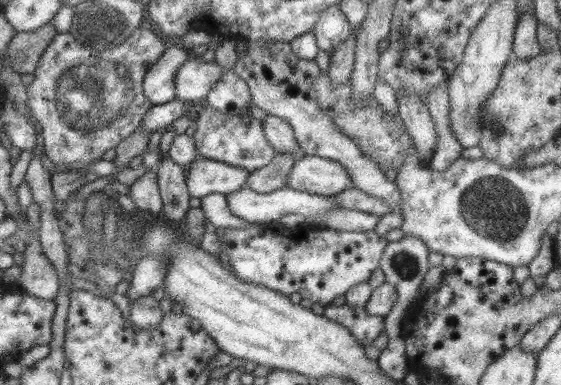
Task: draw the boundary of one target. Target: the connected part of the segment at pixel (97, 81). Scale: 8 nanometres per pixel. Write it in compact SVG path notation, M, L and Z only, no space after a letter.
M137 27L127 41L111 49L95 51L81 45L70 36L55 34L49 46L40 56L33 74L33 82L25 87L27 103L32 117L39 123L39 141L42 152L56 168L74 172L84 164L101 160L101 155L109 148L127 138L140 126L141 118L147 114L152 104L142 93L142 80L151 64L154 64L166 49L166 43L152 29Z

